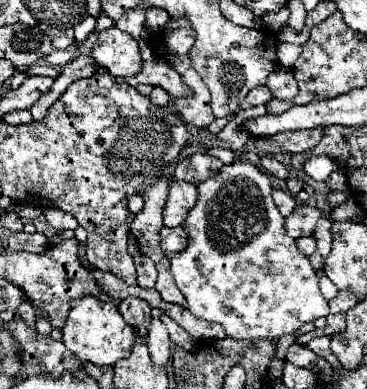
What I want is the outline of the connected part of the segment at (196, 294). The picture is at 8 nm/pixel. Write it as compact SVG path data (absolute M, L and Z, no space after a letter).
M235 162L231 166L223 166L215 178L209 178L209 182L201 182L199 188L199 200L197 204L189 210L187 218L185 218L185 224L183 224L183 230L187 232L187 248L177 252L173 258L171 258L171 274L175 278L175 284L177 288L181 290L181 294L185 296L187 300L187 308L197 316L197 318L213 318L217 316L217 324L221 324L227 332L229 338L235 338L235 340L257 340L257 338L279 338L281 334L291 334L295 332L297 328L301 328L305 322L311 322L319 316L329 316L329 302L323 298L321 290L319 290L319 278L317 278L317 272L313 270L309 258L305 254L299 252L299 248L295 246L295 240L289 238L283 230L283 216L281 212L277 210L277 206L273 204L273 198L271 198L271 180L265 172L261 172L257 166L249 164L249 162Z

